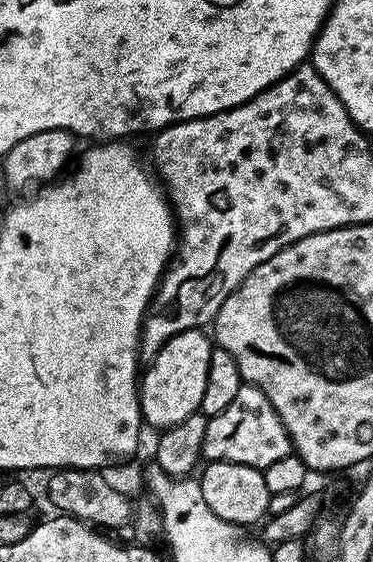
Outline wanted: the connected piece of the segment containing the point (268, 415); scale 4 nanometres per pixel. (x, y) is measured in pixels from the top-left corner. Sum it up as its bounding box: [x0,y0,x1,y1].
[202,385,291,469]

